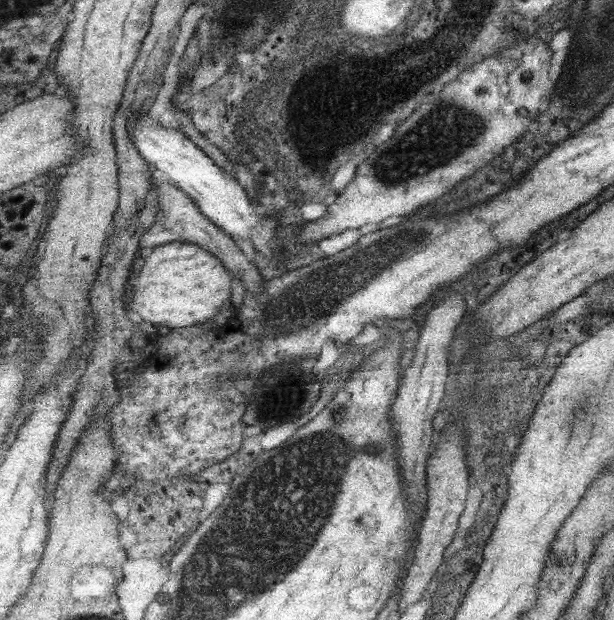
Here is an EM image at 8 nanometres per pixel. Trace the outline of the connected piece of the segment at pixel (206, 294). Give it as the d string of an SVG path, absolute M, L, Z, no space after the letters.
M171 242L151 250L153 255L147 255L147 263L141 269L141 275L137 281L128 283L133 285L133 303L131 308L135 310L144 321L151 321L157 326L165 326L169 329L191 328L199 323L209 323L211 317L215 317L221 307L231 299L234 275L225 267L224 262L215 254L197 244L189 242Z

